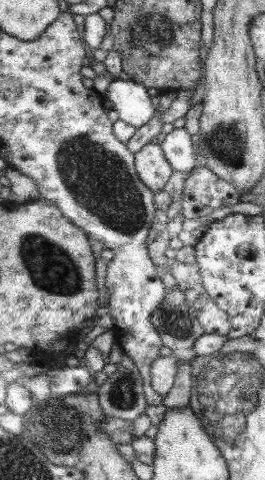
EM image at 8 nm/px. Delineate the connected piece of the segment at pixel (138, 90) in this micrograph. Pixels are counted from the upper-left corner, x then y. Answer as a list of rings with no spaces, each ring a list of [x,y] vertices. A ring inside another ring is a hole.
[[[114,78],[104,95],[112,103],[111,109],[116,110],[118,119],[137,129],[154,115],[150,93],[145,86],[130,79]]]

